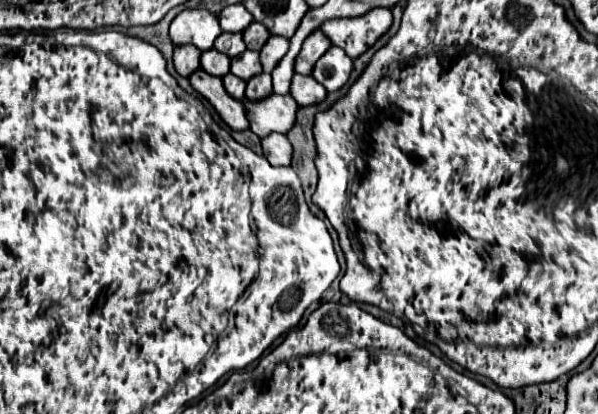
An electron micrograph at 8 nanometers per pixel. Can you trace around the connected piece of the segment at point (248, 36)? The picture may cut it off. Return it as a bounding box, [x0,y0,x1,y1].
[243,23,269,51]

